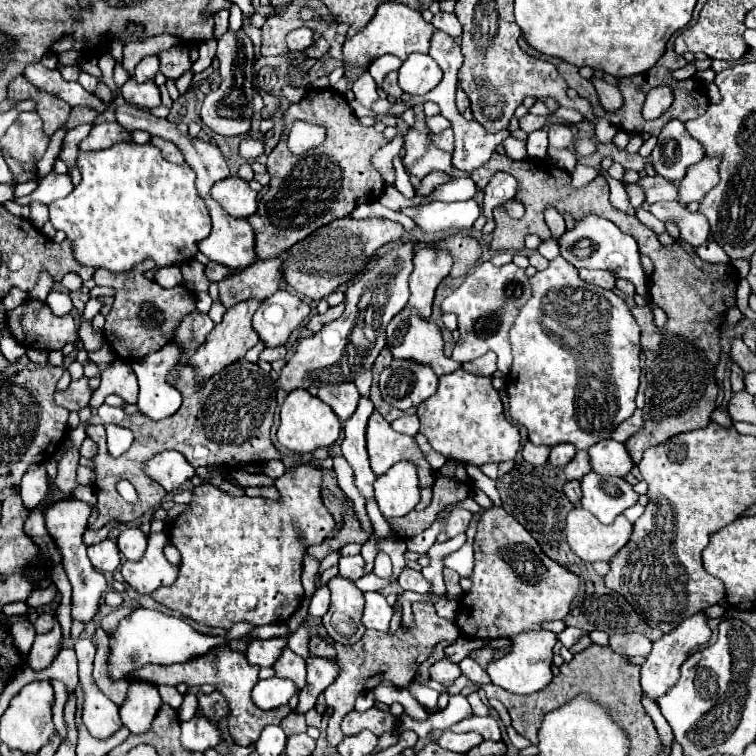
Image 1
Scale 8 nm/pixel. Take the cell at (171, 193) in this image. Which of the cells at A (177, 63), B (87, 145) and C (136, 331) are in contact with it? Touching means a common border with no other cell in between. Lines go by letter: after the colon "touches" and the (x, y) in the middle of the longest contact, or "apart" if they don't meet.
A: apart
B: touches (105, 147)
C: touches (113, 271)

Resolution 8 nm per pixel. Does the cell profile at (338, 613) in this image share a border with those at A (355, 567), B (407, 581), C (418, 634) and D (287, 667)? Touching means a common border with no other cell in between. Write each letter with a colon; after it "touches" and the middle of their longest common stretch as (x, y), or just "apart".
A: touches (346, 577)
B: apart
C: touches (349, 644)
D: apart

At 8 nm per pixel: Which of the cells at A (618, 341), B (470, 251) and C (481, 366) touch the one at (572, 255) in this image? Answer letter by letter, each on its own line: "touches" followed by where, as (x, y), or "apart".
A: touches (568, 262)
B: apart
C: apart

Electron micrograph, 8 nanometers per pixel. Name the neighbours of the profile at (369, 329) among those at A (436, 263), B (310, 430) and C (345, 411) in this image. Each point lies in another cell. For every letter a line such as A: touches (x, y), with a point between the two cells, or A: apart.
A: touches (408, 279)
B: touches (297, 389)
C: touches (336, 384)

